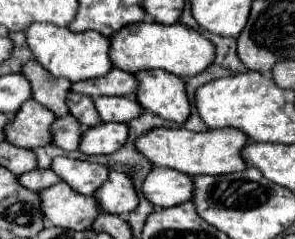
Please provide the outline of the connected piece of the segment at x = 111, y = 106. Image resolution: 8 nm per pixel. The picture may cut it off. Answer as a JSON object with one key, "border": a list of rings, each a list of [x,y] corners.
{"border":[[[97,97],[95,105],[105,123],[129,123],[131,119],[137,119],[143,113],[141,105],[137,105],[133,97]]]}

